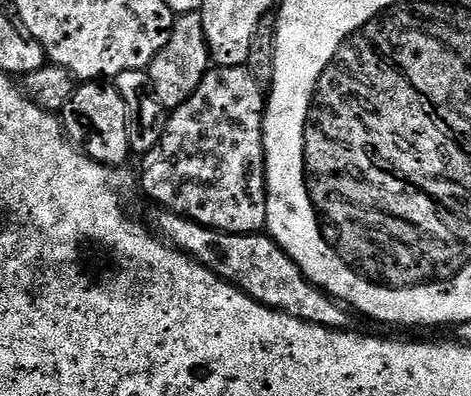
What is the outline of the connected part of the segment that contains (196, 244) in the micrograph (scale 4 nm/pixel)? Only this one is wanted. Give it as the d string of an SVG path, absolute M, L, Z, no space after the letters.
M166 213L163 216L161 234L177 250L185 251L190 258L233 283L251 299L321 327L346 329L351 326L351 312L316 284L308 282L292 257L288 257L288 253L284 253L284 249L278 247L278 242L269 234L227 235L224 231L212 231L180 215Z

